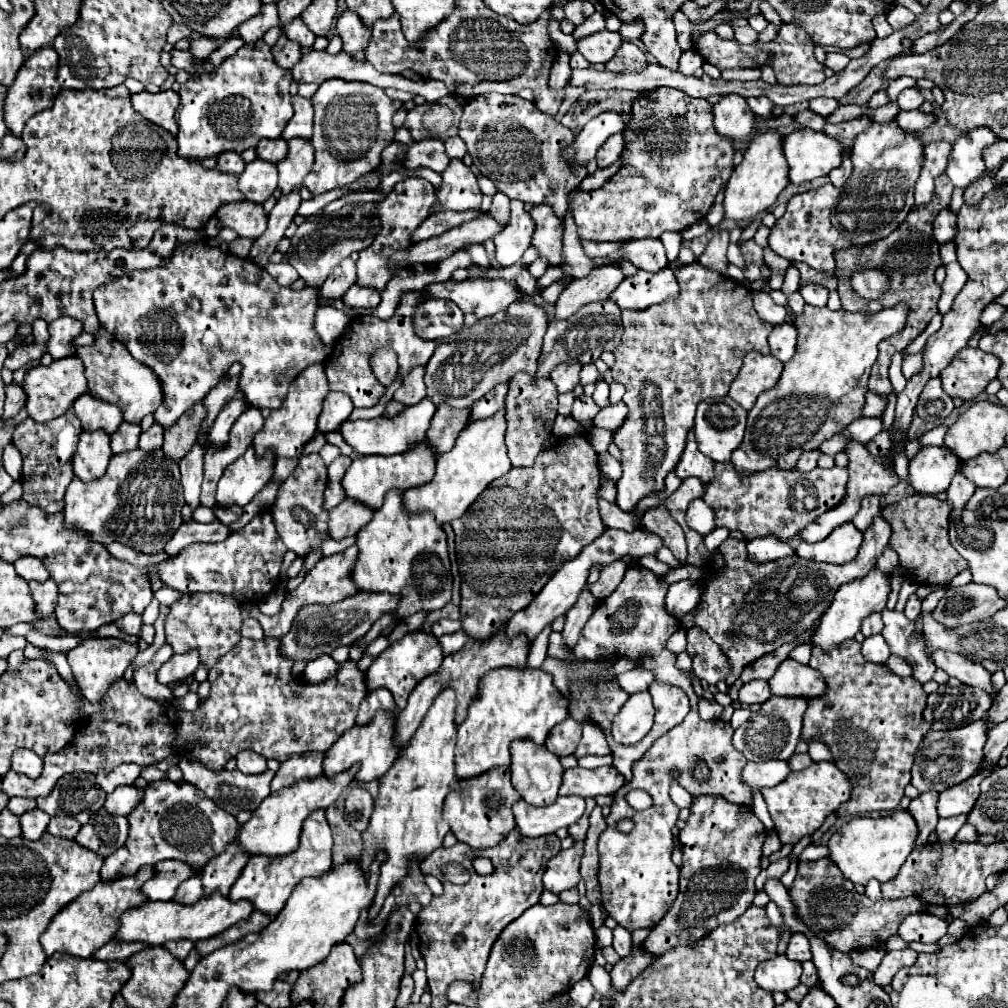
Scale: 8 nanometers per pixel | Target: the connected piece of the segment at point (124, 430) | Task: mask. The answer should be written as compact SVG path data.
M121 423L121 427L111 435L111 449L113 453L123 453L137 449L137 441L141 435L141 427L133 423Z

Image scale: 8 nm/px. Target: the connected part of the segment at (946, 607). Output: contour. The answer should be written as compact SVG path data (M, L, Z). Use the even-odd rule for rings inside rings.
M967 583L965 589L951 589L945 593L933 611L933 619L949 629L955 629L973 621L985 621L1005 605L1007 603L997 597L993 587Z

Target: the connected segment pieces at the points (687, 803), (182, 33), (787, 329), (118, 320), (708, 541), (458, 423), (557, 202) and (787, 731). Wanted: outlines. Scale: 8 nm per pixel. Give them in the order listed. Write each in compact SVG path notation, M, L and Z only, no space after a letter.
M673 771L673 784L670 789L670 797L672 801L680 808L687 808L691 807L691 803L693 797L684 789L682 788L678 782L677 777L679 776L678 771Z
M173 22L168 30L166 39L168 43L174 45L181 39L190 39L191 35L192 31L189 27Z
M781 323L777 327L773 327L771 335L769 335L769 347L771 347L771 355L777 357L779 361L787 363L793 353L795 353L795 327L791 323Z
M205 241L177 247L173 259L161 267L131 271L121 279L99 287L93 293L93 303L101 325L113 337L121 339L137 361L149 365L161 377L165 403L155 411L155 423L163 429L175 425L189 407L201 403L205 395L227 377L233 363L243 365L239 389L243 391L245 401L259 409L279 409L295 377L307 367L327 359L325 345L313 329L313 317L319 305L315 287L307 285L301 291L281 287L263 267L257 267L249 259L221 253L219 247L207 247Z
M713 529L713 531L709 531L707 535L703 535L703 543L705 543L705 547L707 547L707 551L715 551L725 539L727 539L727 535L729 535L729 531L725 531L725 529Z
M437 407L433 415L433 423L427 431L429 447L435 451L435 457L447 453L453 445L461 429L467 425L469 411L453 411L453 407Z
M489 93L471 99L459 123L459 137L467 143L473 167L477 167L475 171L493 179L501 193L531 205L549 203L555 207L559 219L567 211L569 193L587 177L585 167L573 171L573 167L565 167L559 155L561 147L573 141L573 133L519 95Z
M771 695L759 711L751 713L749 721L735 729L733 745L747 757L747 761L763 763L769 759L789 759L795 753L795 745L801 735L801 719L807 709L803 697L777 697Z

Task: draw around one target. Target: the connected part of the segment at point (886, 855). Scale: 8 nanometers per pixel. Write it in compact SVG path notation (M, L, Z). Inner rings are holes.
M893 811L883 817L855 817L843 823L829 839L829 859L841 869L843 877L855 885L879 879L881 883L893 879L907 855L913 851L917 839L917 825L909 811Z

